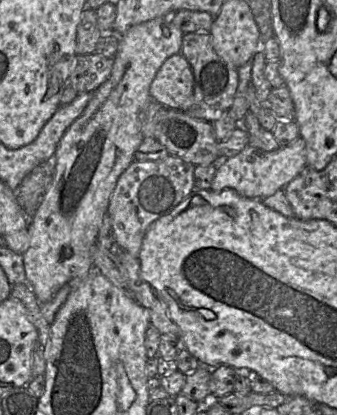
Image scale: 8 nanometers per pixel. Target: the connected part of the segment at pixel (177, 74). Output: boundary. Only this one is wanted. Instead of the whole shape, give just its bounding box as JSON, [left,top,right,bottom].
[150,53,195,111]

